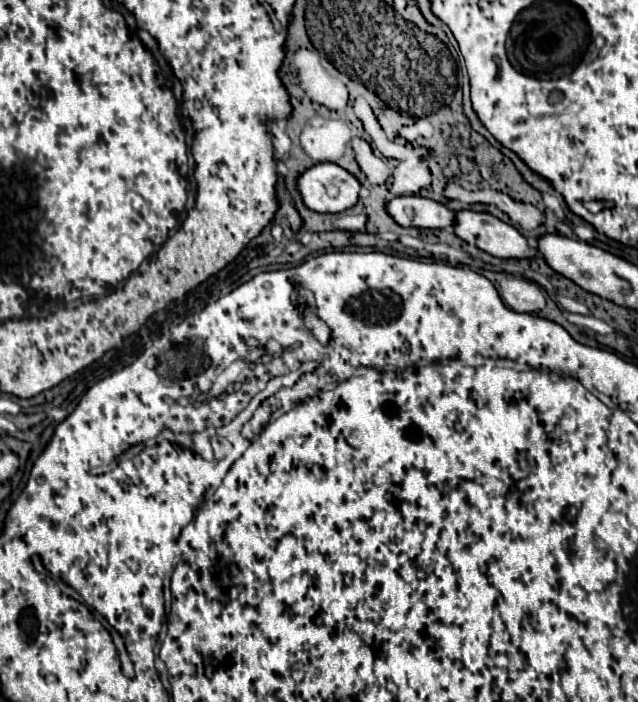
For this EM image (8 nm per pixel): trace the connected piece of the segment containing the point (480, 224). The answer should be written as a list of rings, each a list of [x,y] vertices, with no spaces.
[[[455,212],[453,232],[471,246],[477,246],[497,258],[533,258],[537,254],[513,226],[485,212]]]

